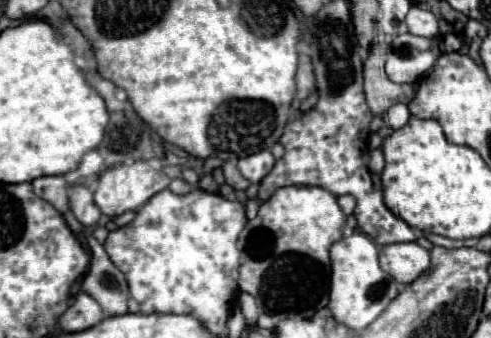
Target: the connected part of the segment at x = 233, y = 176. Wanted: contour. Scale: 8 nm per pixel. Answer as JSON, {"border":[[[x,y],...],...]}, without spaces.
{"border":[[[226,161],[224,167],[222,167],[222,171],[224,171],[224,179],[226,179],[226,183],[230,187],[234,187],[234,189],[248,189],[250,187],[248,179],[242,177],[242,173],[238,171],[238,167],[232,161]]]}

